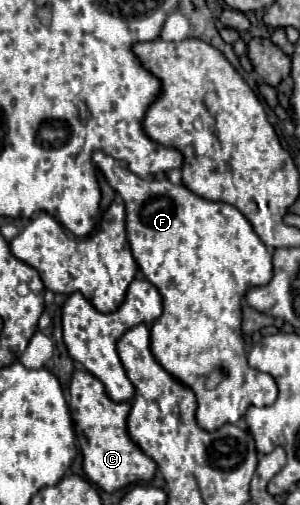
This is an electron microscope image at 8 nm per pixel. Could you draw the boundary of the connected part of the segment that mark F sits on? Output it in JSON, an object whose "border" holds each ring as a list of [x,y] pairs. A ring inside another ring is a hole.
{"border":[[[96,150],[92,160],[110,186],[124,198],[126,234],[134,260],[164,300],[164,312],[152,324],[152,354],[176,380],[194,390],[200,428],[214,432],[228,422],[238,422],[248,406],[271,405],[278,398],[278,386],[272,376],[248,366],[242,340],[242,298],[250,288],[264,286],[272,280],[272,254],[252,224],[236,206],[204,200],[186,186],[174,186],[166,178],[140,178],[102,150]]]}

